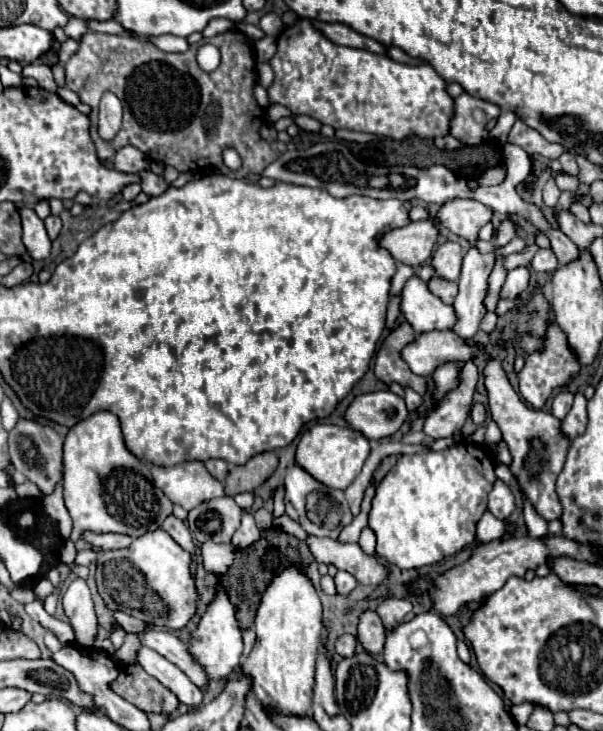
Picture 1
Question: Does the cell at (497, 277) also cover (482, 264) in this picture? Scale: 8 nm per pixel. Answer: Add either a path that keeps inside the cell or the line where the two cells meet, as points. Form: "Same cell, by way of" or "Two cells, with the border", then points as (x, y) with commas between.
Two cells, with the border (487, 312), (483, 302), (487, 295), (489, 274), (493, 270), (495, 260), (499, 256)

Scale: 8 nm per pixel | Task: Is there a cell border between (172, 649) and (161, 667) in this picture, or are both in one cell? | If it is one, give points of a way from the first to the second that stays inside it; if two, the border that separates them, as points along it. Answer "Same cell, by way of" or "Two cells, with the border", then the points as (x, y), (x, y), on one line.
Two cells, with the border (142, 646), (152, 648), (161, 656), (167, 658), (169, 662), (172, 662), (179, 670), (182, 670), (197, 688), (204, 691)

